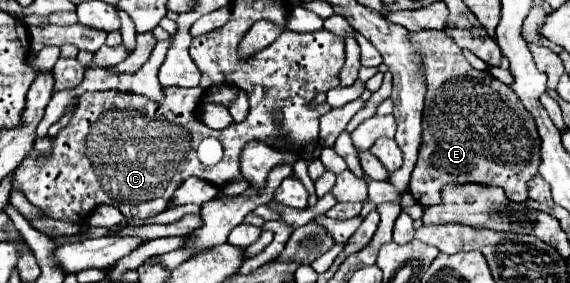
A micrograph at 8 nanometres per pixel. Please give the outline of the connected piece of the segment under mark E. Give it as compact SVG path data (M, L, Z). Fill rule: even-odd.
M424 30L410 36L410 42L418 46L426 64L426 104L422 118L422 146L418 152L418 162L414 166L408 190L414 200L422 206L440 204L442 188L446 184L484 184L484 186L500 186L506 190L508 200L524 202L528 198L526 182L534 178L540 166L540 138L536 132L534 118L522 106L520 98L514 90L488 72L474 70L468 60L462 56L458 44L440 30Z

